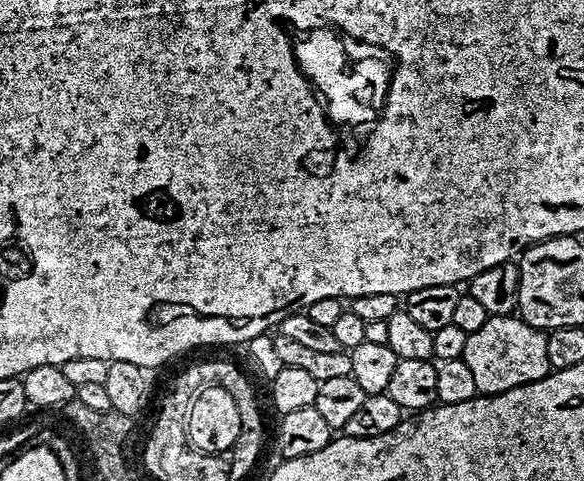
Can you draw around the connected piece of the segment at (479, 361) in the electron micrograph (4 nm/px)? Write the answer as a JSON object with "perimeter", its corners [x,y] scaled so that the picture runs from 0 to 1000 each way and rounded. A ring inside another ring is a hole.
{"perimeter":[[[846,653],[820,682],[800,699],[800,723],[793,744],[813,788],[818,821],[860,819],[875,807],[930,790],[943,773],[937,748],[935,688],[918,686],[889,657]]]}

